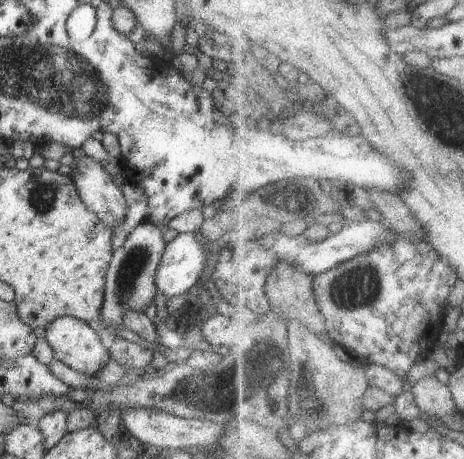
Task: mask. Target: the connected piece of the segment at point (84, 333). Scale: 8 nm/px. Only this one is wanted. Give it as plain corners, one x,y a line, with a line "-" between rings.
60,317
45,326
46,338
53,358
76,370
94,377
111,360
102,344
100,333
86,322
74,317

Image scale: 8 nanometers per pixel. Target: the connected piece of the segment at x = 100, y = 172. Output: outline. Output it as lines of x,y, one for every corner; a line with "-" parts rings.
82,148
73,149
71,153
74,163
70,178
76,186
76,192
104,226
118,228
128,210
121,188
114,184
112,175
102,168
102,164
84,154

